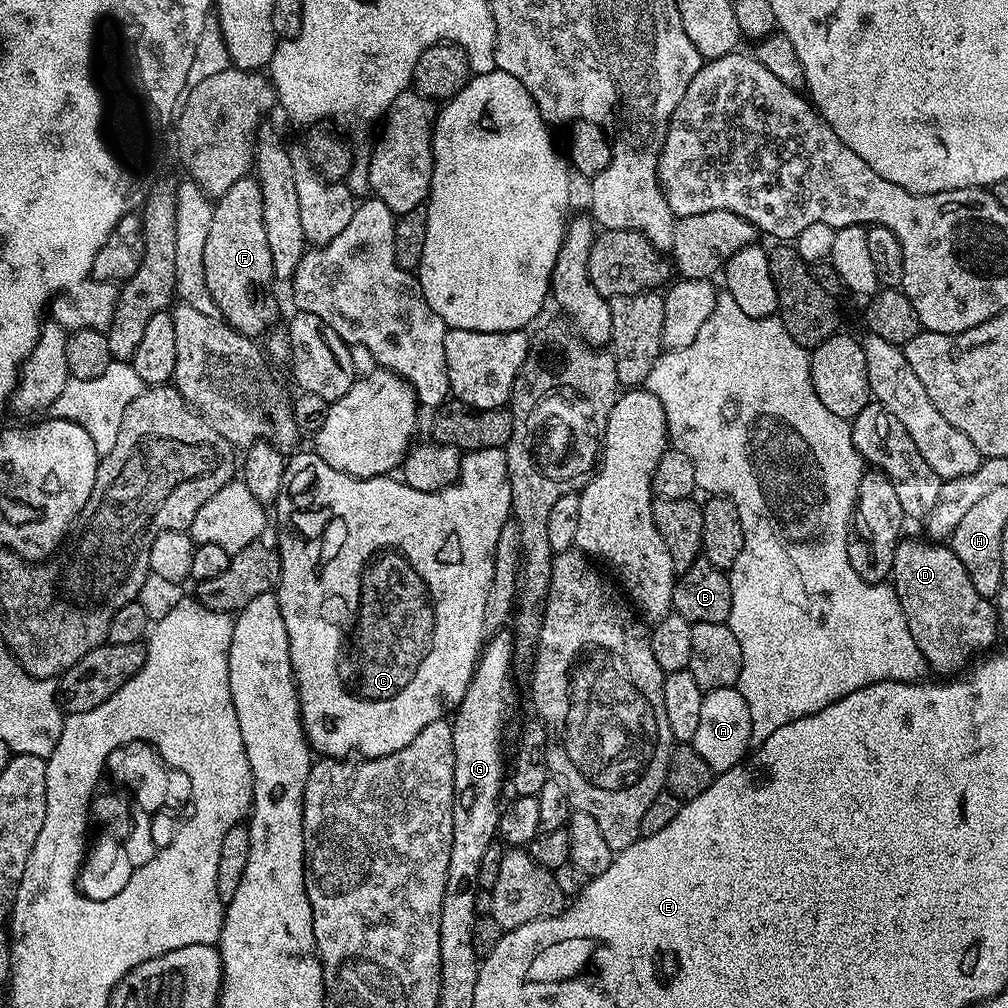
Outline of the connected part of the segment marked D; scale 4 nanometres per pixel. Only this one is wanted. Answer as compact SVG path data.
M908 538L901 539L894 550L894 566L890 580L898 594L898 602L902 602L902 614L906 614L906 626L910 626L910 634L918 650L924 655L929 669L933 673L941 672L944 675L941 677L948 678L959 673L973 658L991 649L988 647L995 642L996 636L998 637L998 617L993 601L982 598L982 594L974 590L974 582L970 582L966 566L958 562L958 554L954 554L947 543L927 543L923 544L920 540L908 540Z

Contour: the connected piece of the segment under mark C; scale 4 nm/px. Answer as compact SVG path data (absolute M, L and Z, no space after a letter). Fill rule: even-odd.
M503 448L464 452L454 483L440 492L423 492L406 486L403 479L391 475L356 480L334 470L334 466L326 466L315 450L299 452L292 454L297 456L287 457L282 490L274 502L274 544L280 554L280 583L274 591L282 610L282 622L286 622L292 677L296 679L296 693L300 699L300 721L313 753L324 758L348 758L355 754L373 760L394 754L394 750L402 750L402 746L410 746L430 722L445 715L447 708L448 711L455 709L466 694L466 686L470 686L470 678L486 643L486 594L490 594L490 582L494 578L494 550L498 546L498 534L502 534L502 526L509 523L512 511L506 454Z

